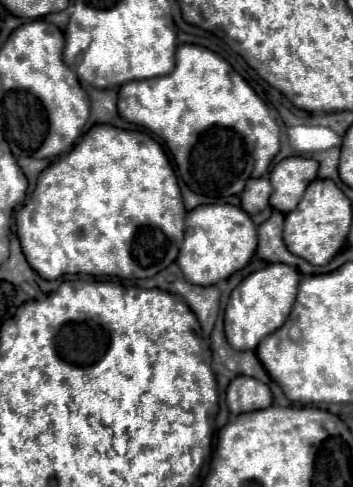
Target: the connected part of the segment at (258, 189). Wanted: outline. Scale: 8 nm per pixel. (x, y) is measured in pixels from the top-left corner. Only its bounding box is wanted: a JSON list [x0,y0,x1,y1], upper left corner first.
[240,176,272,214]

